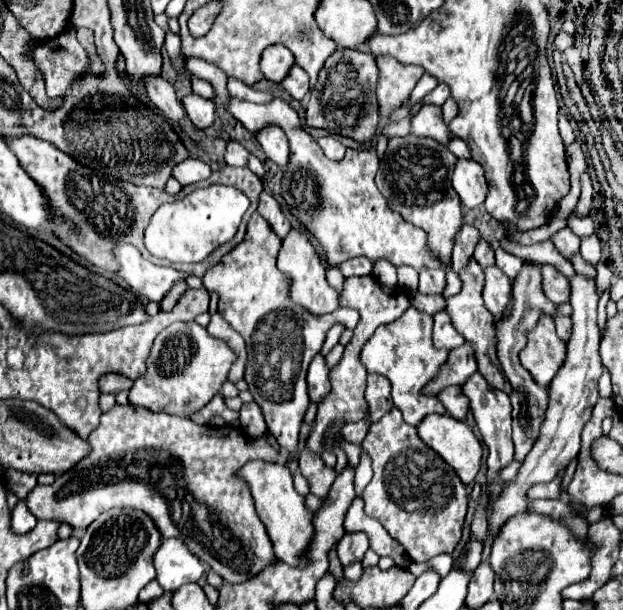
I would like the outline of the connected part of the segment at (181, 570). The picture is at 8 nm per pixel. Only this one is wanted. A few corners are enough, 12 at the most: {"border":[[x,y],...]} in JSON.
{"border":[[162,539],[154,553],[164,591],[198,581],[202,561],[180,539]]}

